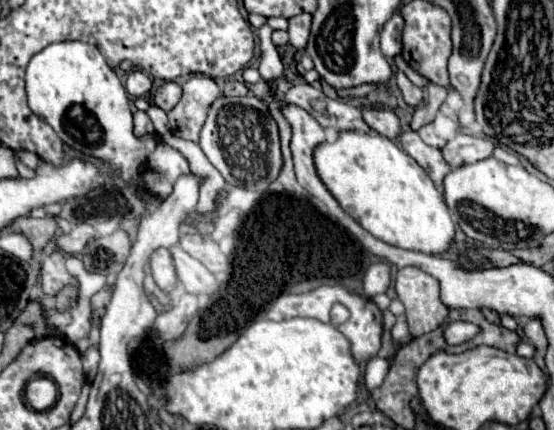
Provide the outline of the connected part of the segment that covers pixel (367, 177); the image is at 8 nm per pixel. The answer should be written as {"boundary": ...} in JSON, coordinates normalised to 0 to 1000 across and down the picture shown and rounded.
{"boundary":[[[614,305],[603,333],[578,333],[567,347],[567,388],[578,421],[614,472],[614,481],[628,500],[635,500],[635,509],[643,509],[679,556],[722,579],[758,584],[773,593],[798,588],[816,565],[823,523],[805,477],[798,472],[794,444],[787,440],[773,402],[740,360],[733,360],[711,328],[686,314],[664,314],[664,309],[650,314],[646,305]]]}

